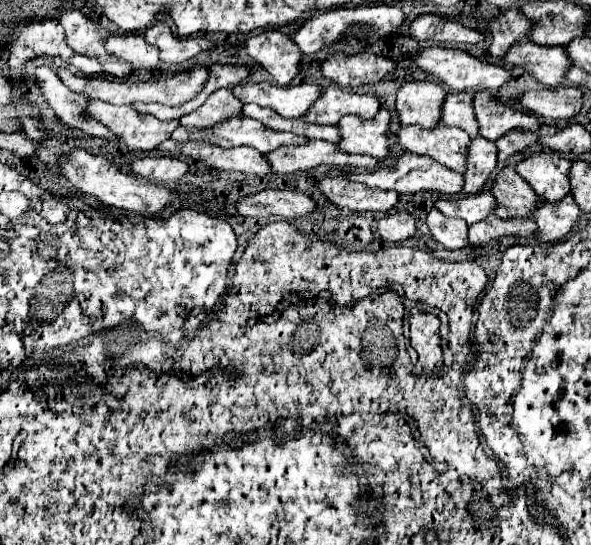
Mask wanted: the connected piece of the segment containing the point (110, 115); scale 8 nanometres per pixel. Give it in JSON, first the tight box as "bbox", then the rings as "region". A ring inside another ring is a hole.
{"bbox":[85,99,179,151],"region":[[[89,99],[85,109],[91,119],[103,123],[111,133],[117,135],[121,143],[139,151],[155,149],[165,139],[169,139],[173,129],[179,127],[179,121],[159,121],[153,115],[137,113],[129,105],[111,105]]]}

